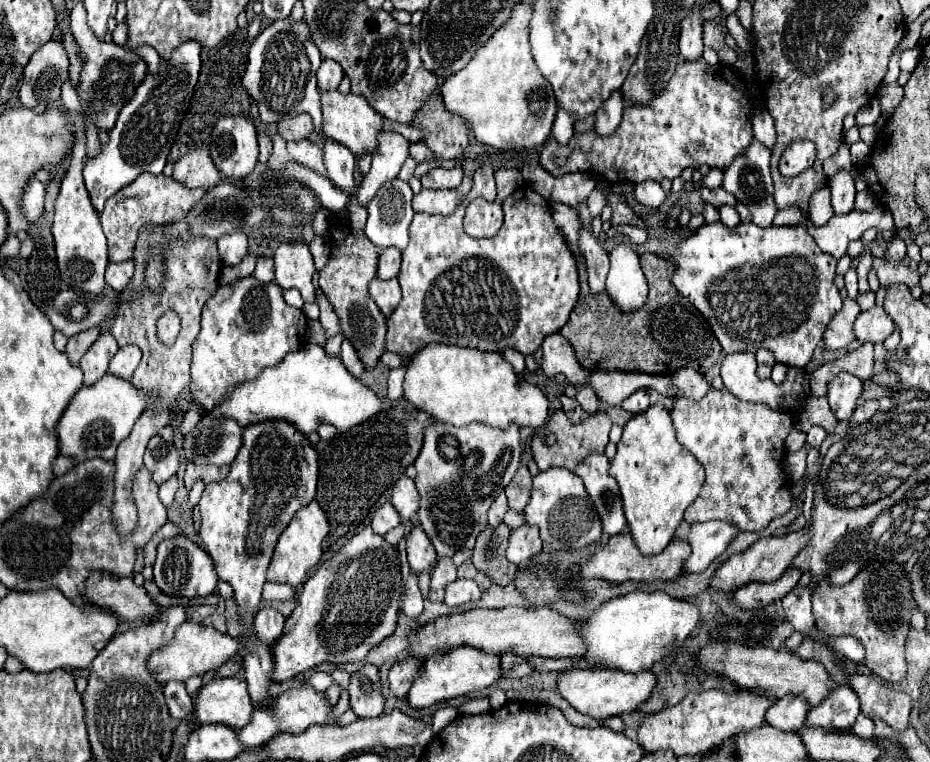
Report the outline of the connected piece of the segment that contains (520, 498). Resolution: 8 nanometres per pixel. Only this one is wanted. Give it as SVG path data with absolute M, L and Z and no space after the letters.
M520 465L518 471L516 471L516 475L512 477L512 481L504 487L510 509L524 511L524 507L528 503L530 489L532 489L532 475L530 475L530 471L528 471L526 465Z

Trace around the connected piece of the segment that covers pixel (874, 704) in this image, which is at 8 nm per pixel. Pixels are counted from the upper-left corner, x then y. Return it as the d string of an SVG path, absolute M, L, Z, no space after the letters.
M850 673L846 677L846 685L852 687L858 695L864 715L872 719L882 719L896 731L906 731L910 727L908 717L912 709L912 699L908 693L894 691L872 675L862 673Z

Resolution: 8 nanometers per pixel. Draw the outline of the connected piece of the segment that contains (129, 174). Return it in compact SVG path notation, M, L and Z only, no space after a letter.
M196 41L182 43L172 53L172 59L162 61L158 75L148 73L142 85L136 89L132 101L120 111L114 129L108 133L110 143L102 147L98 157L86 161L84 183L92 199L92 205L98 213L104 211L106 199L120 191L120 187L132 183L136 175L144 171L154 175L162 173L184 111L192 101L192 91L200 73L200 49L202 47Z

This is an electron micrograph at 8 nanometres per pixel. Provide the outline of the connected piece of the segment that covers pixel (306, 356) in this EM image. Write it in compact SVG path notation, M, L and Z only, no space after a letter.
M308 343L304 349L290 353L276 367L264 369L258 379L238 385L220 407L204 411L204 415L234 417L240 425L282 419L302 433L314 433L320 423L330 423L338 431L348 431L348 427L364 423L364 419L378 415L384 407L388 405L384 405L374 391L346 371L340 357L328 357L322 347Z

